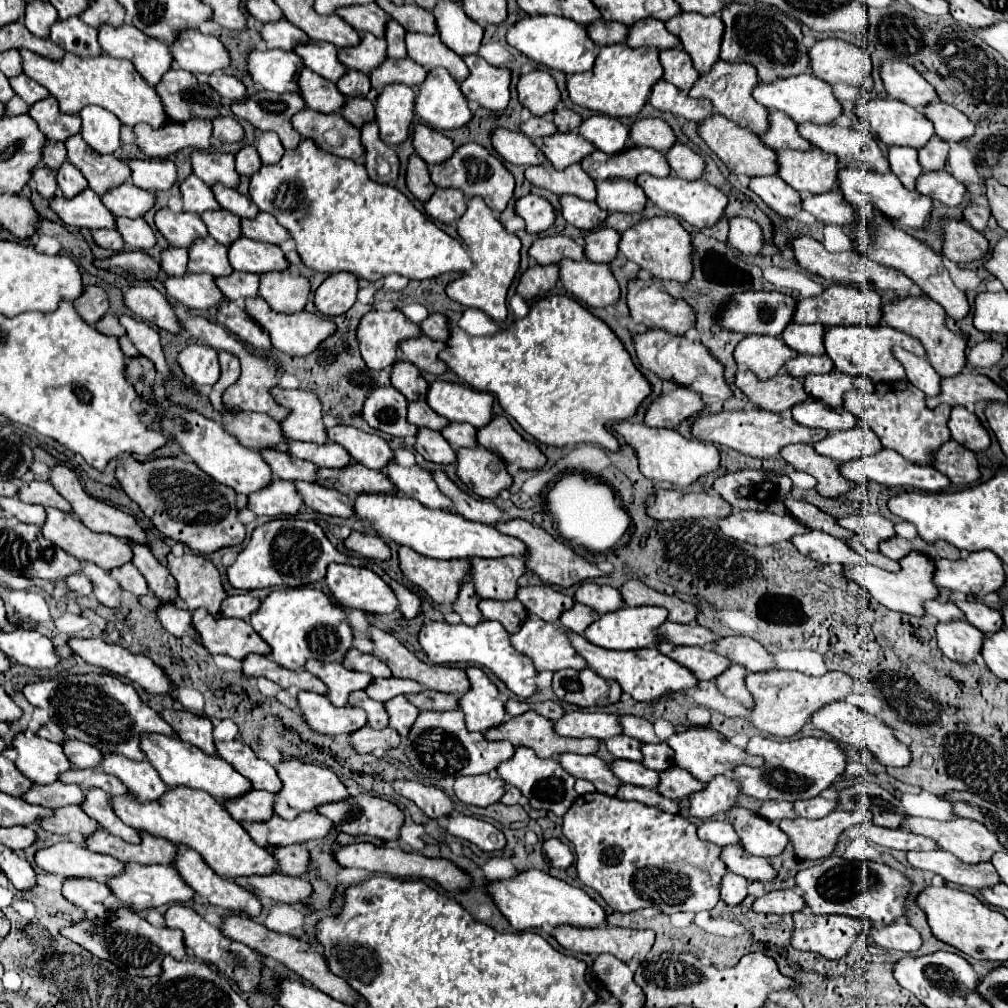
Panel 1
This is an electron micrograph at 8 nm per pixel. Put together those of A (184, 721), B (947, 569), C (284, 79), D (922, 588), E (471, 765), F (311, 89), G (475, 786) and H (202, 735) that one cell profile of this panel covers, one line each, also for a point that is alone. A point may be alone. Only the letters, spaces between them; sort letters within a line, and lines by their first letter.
A H
B
C
D
E
F
G

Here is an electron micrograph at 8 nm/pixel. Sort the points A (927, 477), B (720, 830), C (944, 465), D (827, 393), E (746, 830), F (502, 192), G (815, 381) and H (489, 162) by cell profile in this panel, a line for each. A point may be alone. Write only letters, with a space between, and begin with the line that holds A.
A
B
C
D G
E
F H

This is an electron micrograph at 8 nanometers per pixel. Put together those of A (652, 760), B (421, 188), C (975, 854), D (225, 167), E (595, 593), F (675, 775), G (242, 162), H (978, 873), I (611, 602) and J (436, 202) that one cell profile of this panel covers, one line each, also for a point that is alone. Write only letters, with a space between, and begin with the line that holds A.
A
B
C
D
E I
F
G
H
J

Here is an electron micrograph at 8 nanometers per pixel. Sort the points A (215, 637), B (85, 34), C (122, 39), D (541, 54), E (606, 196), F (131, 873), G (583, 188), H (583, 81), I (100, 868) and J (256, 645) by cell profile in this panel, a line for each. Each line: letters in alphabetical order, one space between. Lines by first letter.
A J
B
C
D
E
F
G
H
I

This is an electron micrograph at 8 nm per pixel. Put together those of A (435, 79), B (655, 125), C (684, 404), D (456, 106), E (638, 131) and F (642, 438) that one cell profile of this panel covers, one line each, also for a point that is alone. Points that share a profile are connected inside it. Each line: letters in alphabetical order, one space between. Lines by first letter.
A D
B E
C
F

